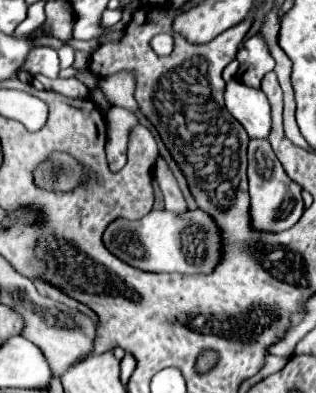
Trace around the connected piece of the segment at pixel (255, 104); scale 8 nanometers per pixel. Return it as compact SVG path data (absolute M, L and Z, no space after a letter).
M229 81L225 87L225 107L245 127L249 137L269 137L271 107L261 89L245 87L239 81Z

